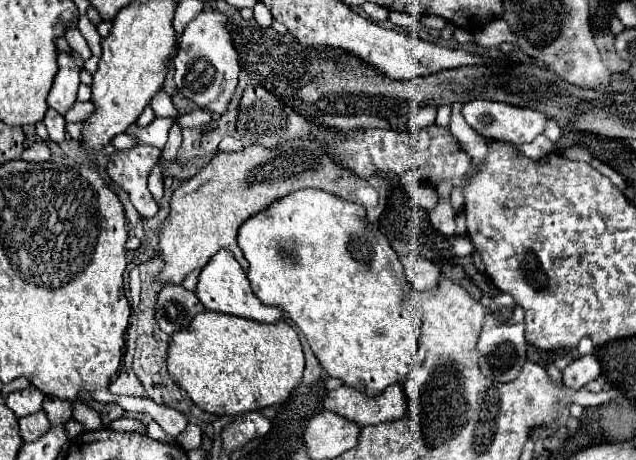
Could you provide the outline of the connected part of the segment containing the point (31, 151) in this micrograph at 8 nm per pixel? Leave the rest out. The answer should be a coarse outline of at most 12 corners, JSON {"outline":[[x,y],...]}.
{"outline":[[44,141],[28,145],[22,153],[24,161],[44,163],[50,149]]}

